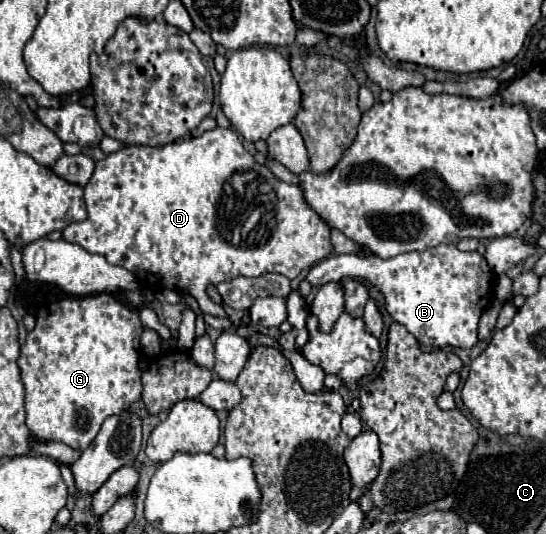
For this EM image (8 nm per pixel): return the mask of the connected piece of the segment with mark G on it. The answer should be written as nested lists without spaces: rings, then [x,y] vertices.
[[[95,294],[95,296],[83,296],[83,298],[67,298],[61,300],[57,304],[53,304],[47,310],[39,310],[37,312],[37,324],[35,330],[29,332],[25,346],[21,348],[21,358],[19,358],[19,368],[21,368],[21,378],[25,384],[25,412],[27,412],[27,428],[41,440],[49,440],[49,442],[63,442],[75,450],[85,450],[93,440],[95,434],[99,432],[99,426],[103,424],[105,418],[109,418],[111,414],[119,414],[119,410],[127,410],[135,400],[141,398],[141,372],[139,372],[139,358],[141,358],[141,338],[143,326],[139,320],[139,314],[135,308],[129,308],[125,304],[121,304],[119,300],[115,300],[111,294]]]

